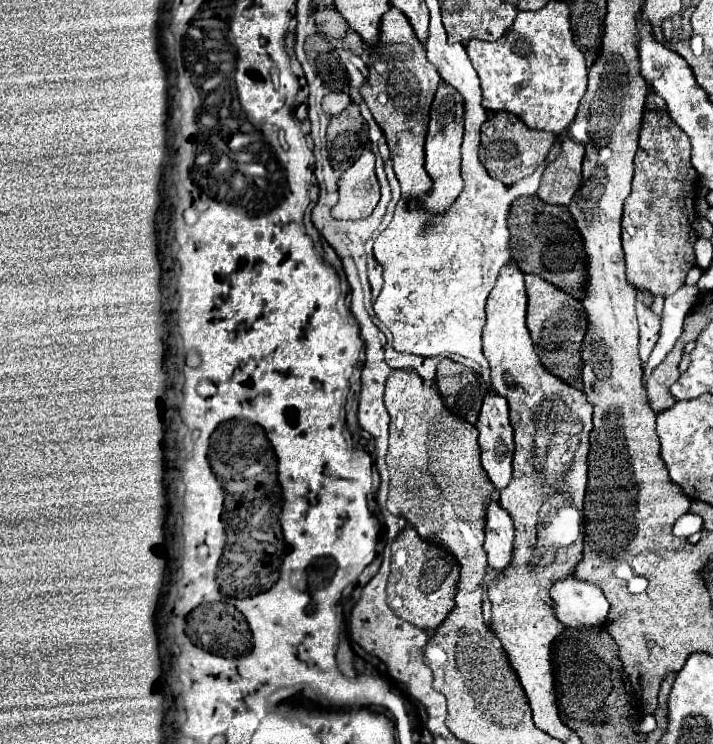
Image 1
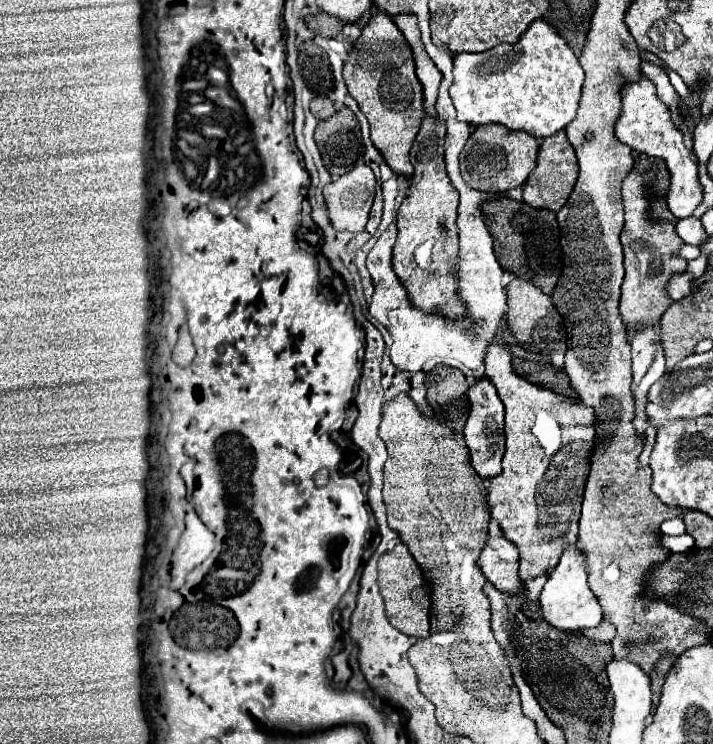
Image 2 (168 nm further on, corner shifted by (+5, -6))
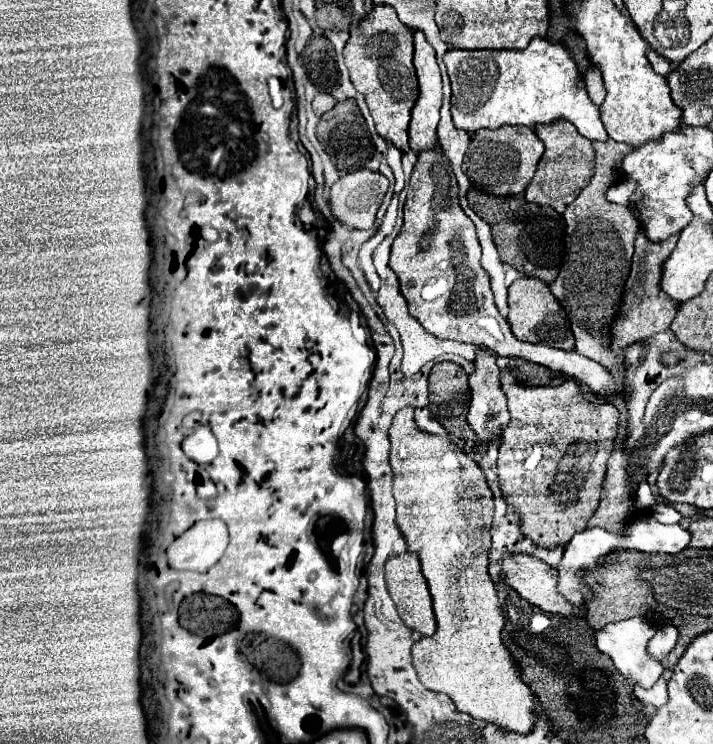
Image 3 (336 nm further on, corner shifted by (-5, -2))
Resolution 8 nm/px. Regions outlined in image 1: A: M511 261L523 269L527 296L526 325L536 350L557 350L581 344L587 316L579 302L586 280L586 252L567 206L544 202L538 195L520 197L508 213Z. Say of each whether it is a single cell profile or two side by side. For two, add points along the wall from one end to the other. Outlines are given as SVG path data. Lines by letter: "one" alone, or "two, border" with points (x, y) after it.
A: two, border (525, 273), (535, 273), (559, 290), (569, 293), (578, 299)

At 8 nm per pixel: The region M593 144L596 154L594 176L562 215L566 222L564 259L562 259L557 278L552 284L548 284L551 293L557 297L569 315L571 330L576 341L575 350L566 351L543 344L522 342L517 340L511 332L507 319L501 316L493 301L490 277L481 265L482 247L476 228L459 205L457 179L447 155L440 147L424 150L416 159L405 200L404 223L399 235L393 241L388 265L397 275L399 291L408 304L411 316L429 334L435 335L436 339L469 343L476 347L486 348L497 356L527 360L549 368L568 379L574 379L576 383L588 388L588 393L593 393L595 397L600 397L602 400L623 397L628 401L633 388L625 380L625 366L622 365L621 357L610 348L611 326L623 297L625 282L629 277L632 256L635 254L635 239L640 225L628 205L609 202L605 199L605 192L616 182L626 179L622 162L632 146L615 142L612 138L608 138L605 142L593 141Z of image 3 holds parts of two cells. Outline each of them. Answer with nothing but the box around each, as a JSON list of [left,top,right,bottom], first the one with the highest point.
[[548,138,640,383],[388,148,632,401]]

